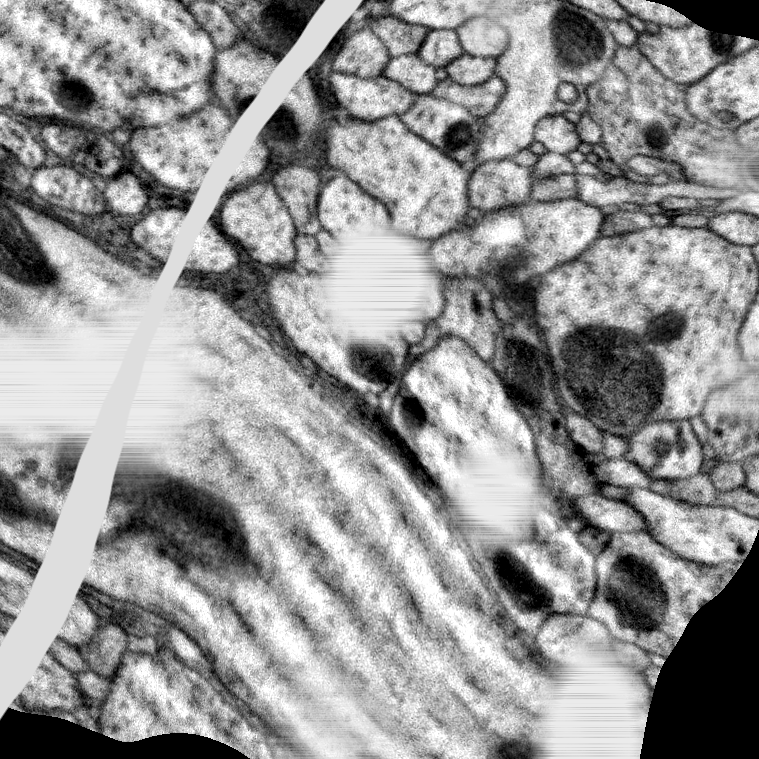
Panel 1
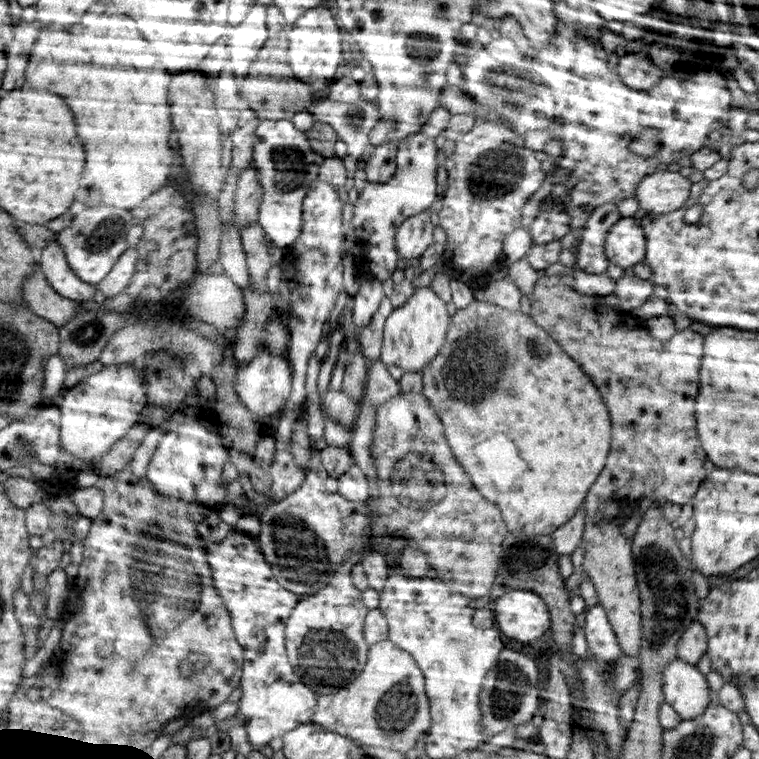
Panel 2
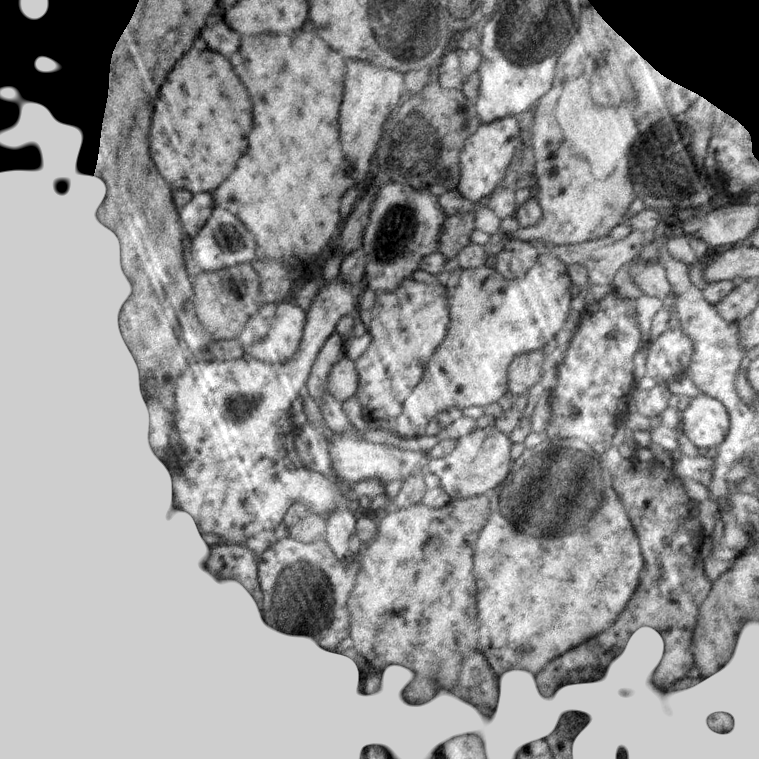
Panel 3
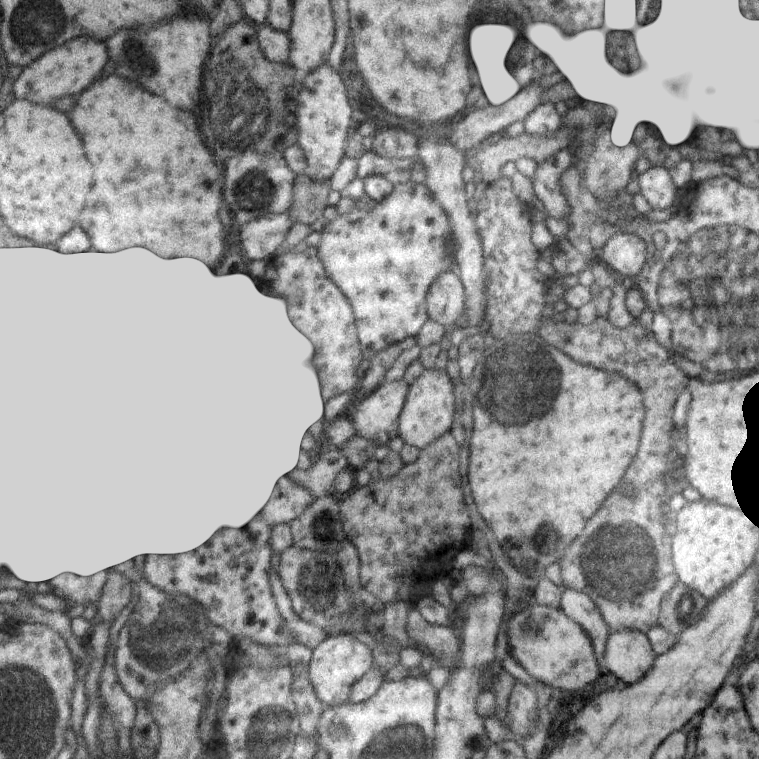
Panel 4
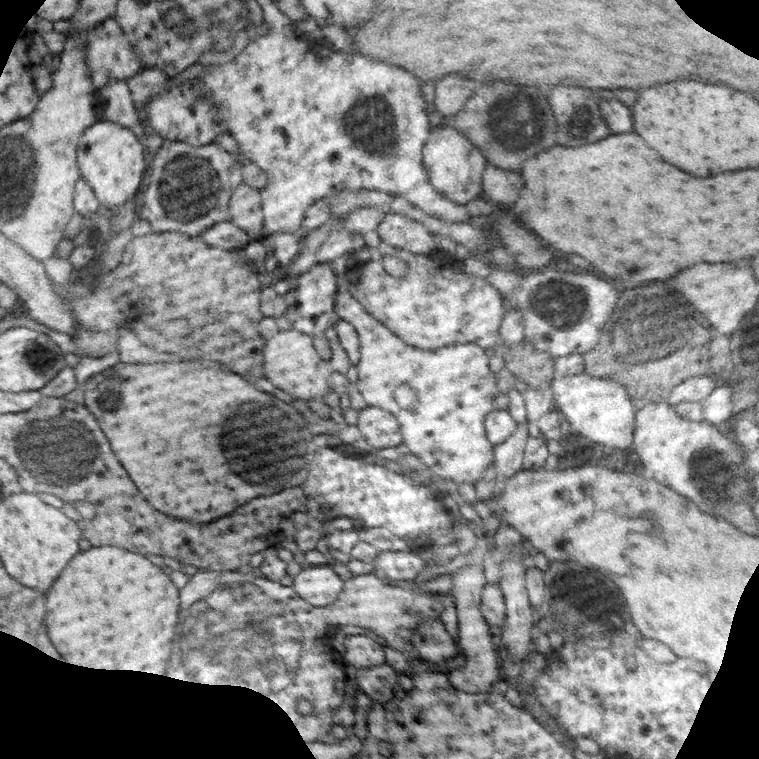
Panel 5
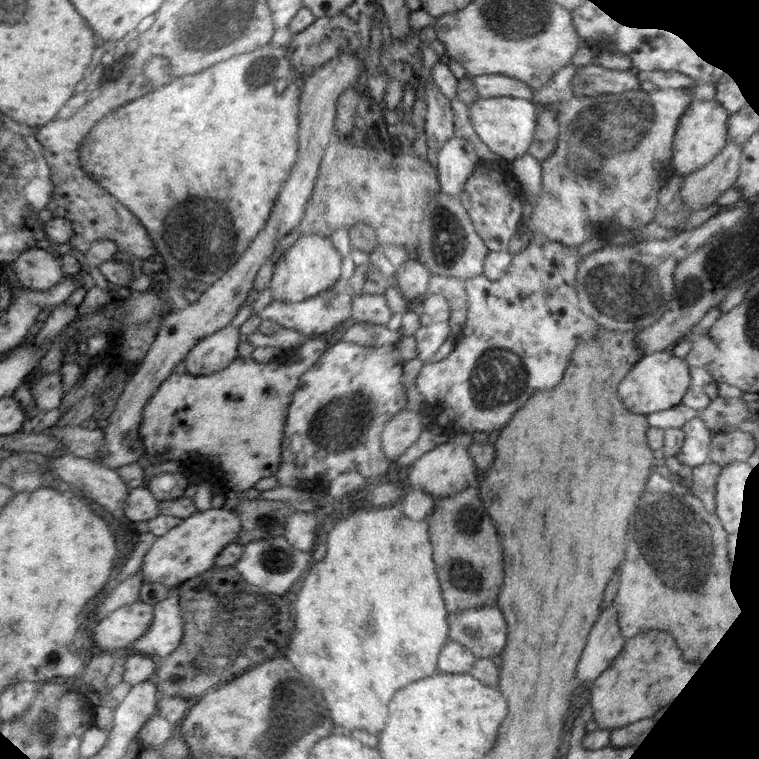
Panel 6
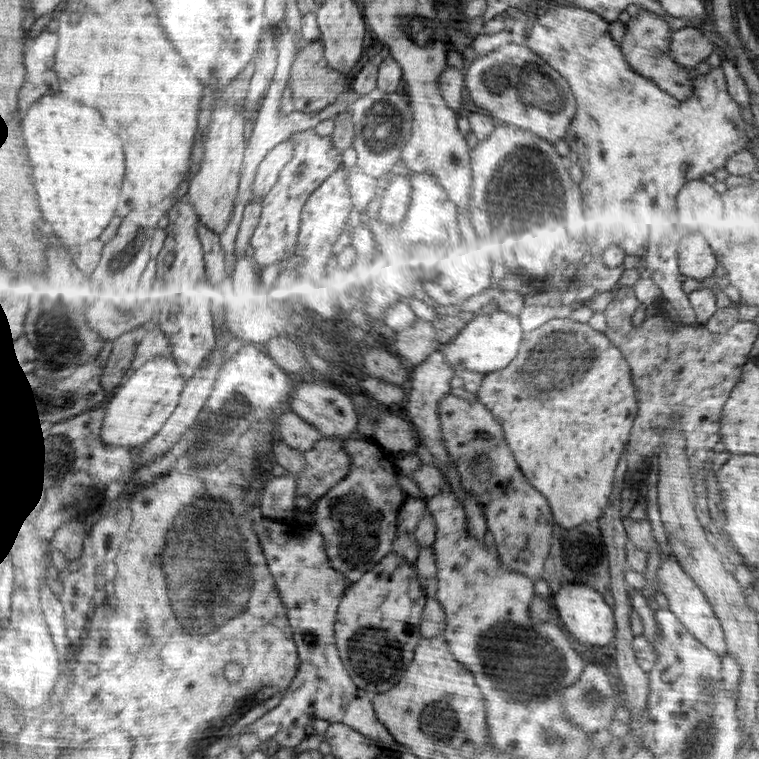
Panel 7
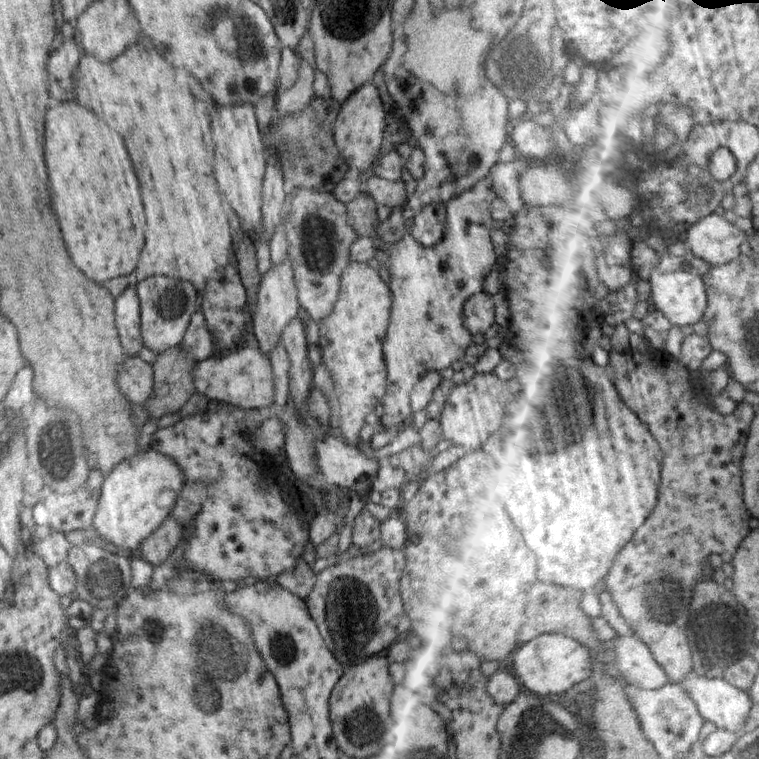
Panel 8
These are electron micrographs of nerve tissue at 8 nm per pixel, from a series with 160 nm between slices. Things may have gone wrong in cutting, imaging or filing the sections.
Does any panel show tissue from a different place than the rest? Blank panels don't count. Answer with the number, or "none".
1

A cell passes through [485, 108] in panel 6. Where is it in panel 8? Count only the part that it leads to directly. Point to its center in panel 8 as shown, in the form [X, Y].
[359, 706]

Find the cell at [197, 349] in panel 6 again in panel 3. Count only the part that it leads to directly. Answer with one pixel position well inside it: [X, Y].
[526, 371]

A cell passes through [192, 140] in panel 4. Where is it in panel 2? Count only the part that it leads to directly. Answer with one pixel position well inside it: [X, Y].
[103, 67]

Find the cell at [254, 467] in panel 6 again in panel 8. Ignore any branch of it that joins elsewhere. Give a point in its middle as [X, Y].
[429, 284]

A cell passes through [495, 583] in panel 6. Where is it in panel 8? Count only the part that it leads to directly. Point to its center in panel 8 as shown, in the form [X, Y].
[174, 387]

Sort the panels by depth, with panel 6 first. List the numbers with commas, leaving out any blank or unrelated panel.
6, 4, 5, 3, 8, 2, 7

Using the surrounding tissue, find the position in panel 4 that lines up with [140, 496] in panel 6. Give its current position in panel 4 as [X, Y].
[392, 160]

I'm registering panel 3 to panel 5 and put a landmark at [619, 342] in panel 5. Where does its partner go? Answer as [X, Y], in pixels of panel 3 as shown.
[425, 164]

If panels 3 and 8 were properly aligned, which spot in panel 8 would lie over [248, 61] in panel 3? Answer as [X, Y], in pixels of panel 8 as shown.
[106, 101]

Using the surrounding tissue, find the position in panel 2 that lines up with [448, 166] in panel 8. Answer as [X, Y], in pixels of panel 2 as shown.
[406, 94]

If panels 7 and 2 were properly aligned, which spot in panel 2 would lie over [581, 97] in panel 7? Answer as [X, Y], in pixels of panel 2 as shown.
[571, 100]

